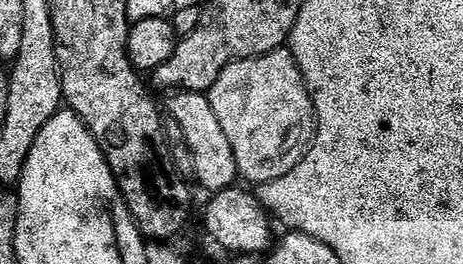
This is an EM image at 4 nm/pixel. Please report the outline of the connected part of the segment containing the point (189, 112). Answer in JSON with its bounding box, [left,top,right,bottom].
[164,90,240,192]

